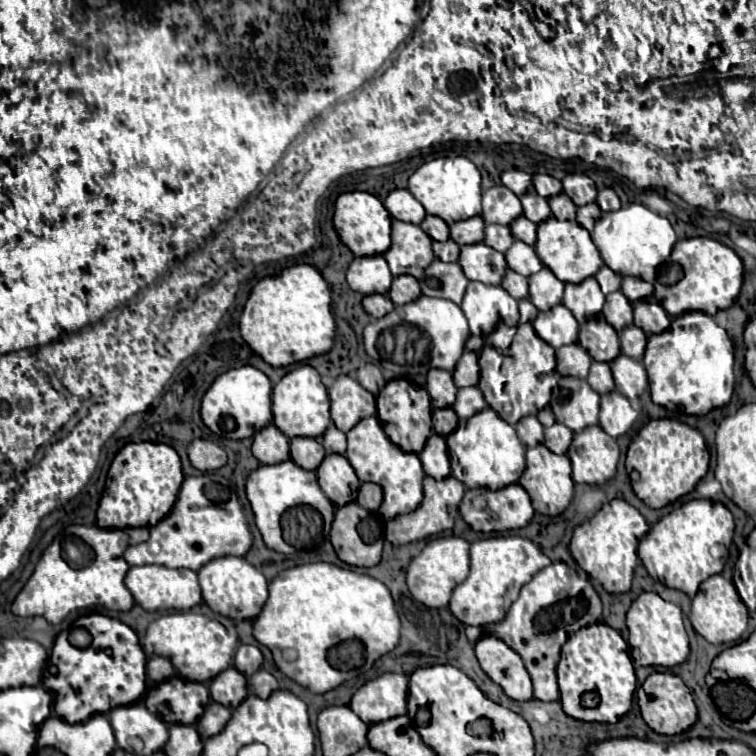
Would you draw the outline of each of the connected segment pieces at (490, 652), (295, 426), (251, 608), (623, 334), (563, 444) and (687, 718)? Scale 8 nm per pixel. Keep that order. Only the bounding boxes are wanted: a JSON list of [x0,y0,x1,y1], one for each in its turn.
[[476,637,532,701],[272,365,330,437],[198,557,268,621],[620,325,646,361],[544,423,572,455],[636,673,698,735]]

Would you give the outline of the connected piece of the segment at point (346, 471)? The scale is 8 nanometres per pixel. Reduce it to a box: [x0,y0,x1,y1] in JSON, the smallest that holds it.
[318,455,358,507]

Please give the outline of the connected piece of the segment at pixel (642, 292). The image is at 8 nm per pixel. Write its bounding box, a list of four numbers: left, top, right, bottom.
[620,277,652,301]

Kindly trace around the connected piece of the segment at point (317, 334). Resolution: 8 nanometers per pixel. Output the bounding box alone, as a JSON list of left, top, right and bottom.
[242,265,336,367]

